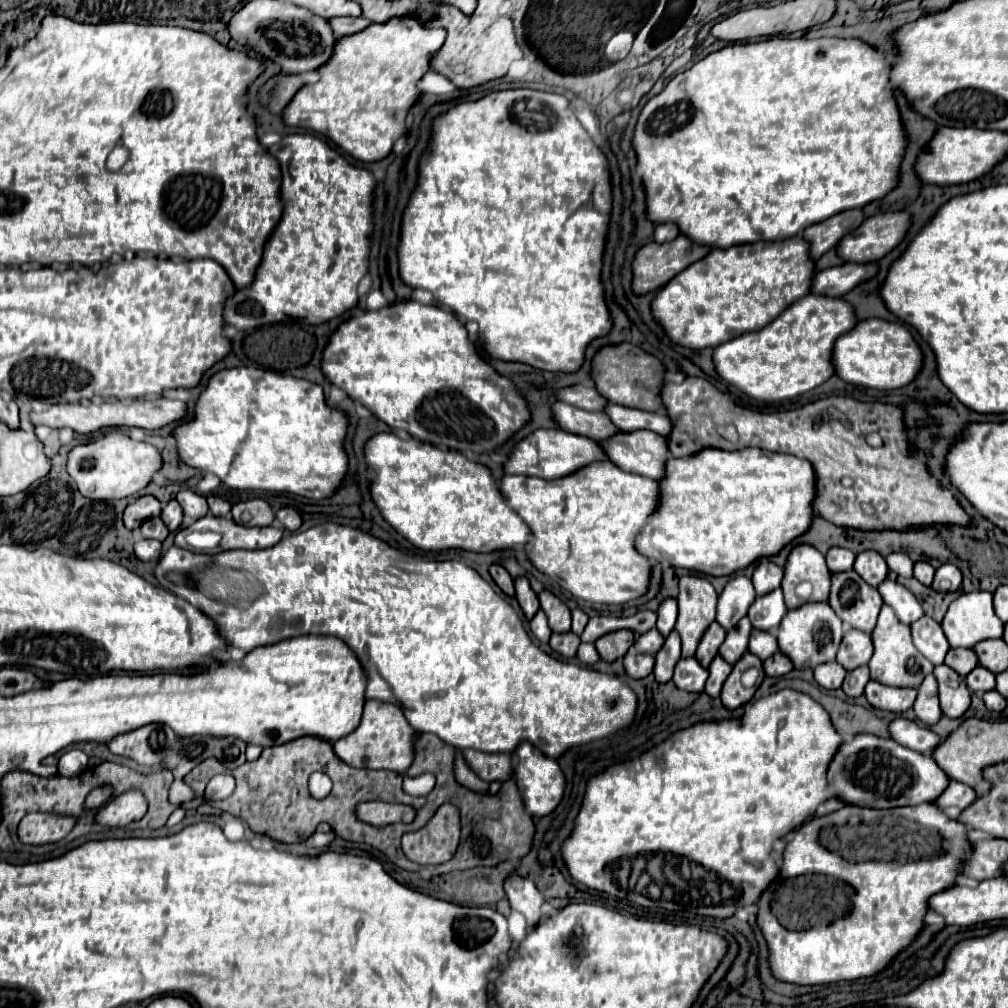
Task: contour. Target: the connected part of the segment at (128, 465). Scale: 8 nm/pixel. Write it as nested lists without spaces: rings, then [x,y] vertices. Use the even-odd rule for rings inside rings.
[[[109,433],[91,443],[73,447],[67,453],[67,473],[77,483],[83,497],[92,501],[111,501],[135,495],[149,481],[151,475],[161,467],[161,455],[153,445],[133,441],[121,433]]]

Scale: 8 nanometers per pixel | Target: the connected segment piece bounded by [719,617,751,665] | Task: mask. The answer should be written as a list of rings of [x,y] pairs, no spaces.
[[[743,617],[731,631],[727,631],[727,637],[723,641],[723,647],[719,649],[719,655],[733,665],[747,651],[749,633],[751,633],[751,623],[747,617]]]

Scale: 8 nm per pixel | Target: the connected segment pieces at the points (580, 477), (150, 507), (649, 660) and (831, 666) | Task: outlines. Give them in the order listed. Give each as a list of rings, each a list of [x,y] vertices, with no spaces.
[[[595,461],[555,481],[505,475],[499,491],[531,531],[529,561],[565,591],[607,605],[637,599],[647,591],[651,563],[635,551],[633,543],[657,507],[659,485],[653,479],[619,471],[611,461]]]
[[[143,495],[125,507],[123,521],[125,521],[125,527],[133,531],[133,529],[139,529],[145,519],[159,517],[159,513],[161,513],[161,503],[153,495]]]
[[[629,651],[623,659],[625,673],[633,679],[647,677],[653,671],[653,665],[655,665],[655,659],[651,655],[639,655],[637,651]]]
[[[823,663],[819,667],[815,667],[815,681],[823,687],[823,689],[839,689],[843,679],[845,679],[847,671],[837,663]]]

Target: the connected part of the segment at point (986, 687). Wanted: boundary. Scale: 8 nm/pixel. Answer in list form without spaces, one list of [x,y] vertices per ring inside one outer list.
[[[977,665],[975,667],[975,671],[971,671],[969,675],[967,675],[967,687],[975,693],[975,691],[991,691],[991,689],[995,689],[995,675],[989,671],[989,669],[985,669],[985,667],[981,667],[981,665]]]

